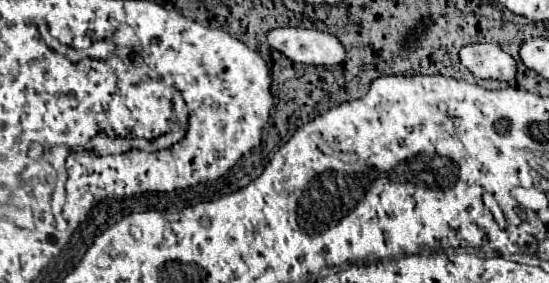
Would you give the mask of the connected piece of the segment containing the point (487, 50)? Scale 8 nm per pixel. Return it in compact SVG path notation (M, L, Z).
M468 44L460 50L460 62L476 78L512 80L516 76L514 58L498 44Z

